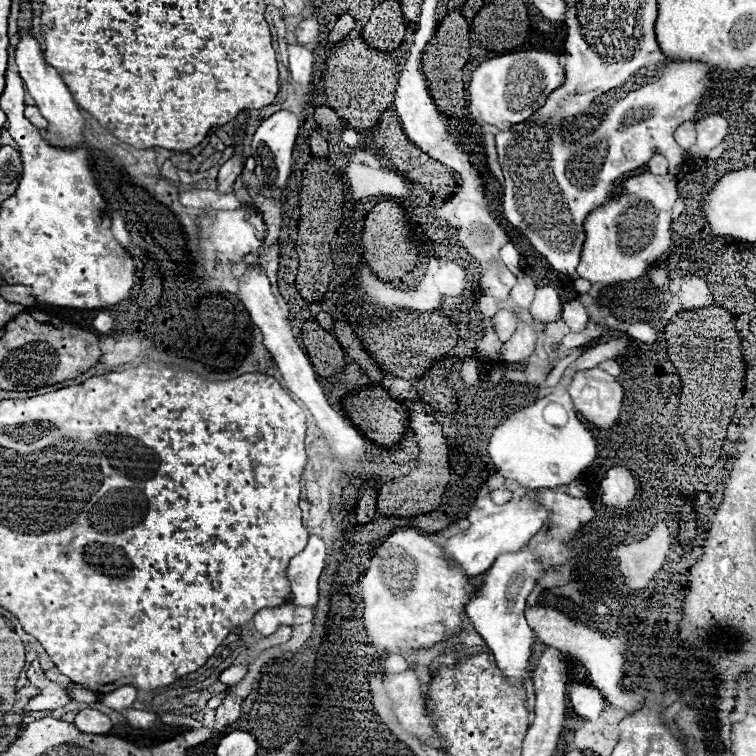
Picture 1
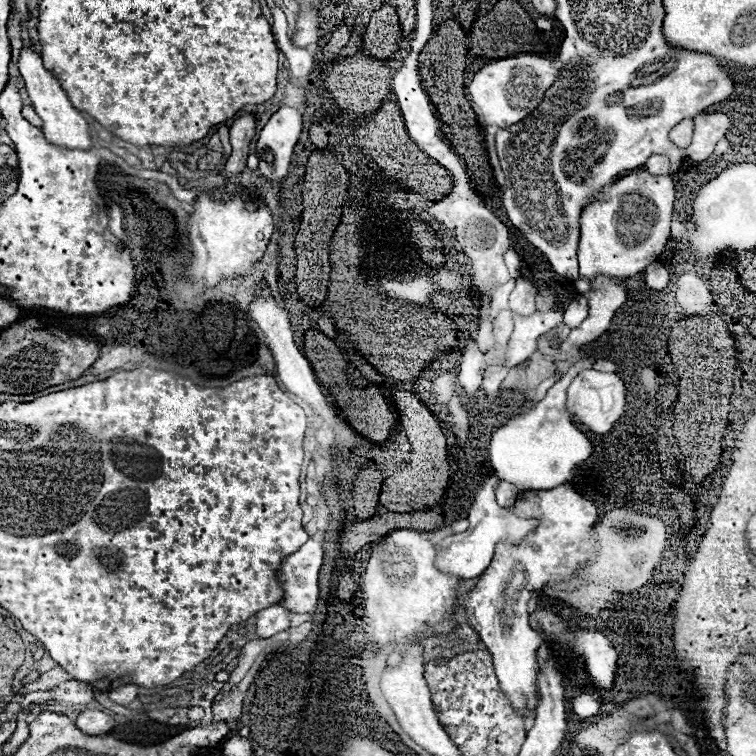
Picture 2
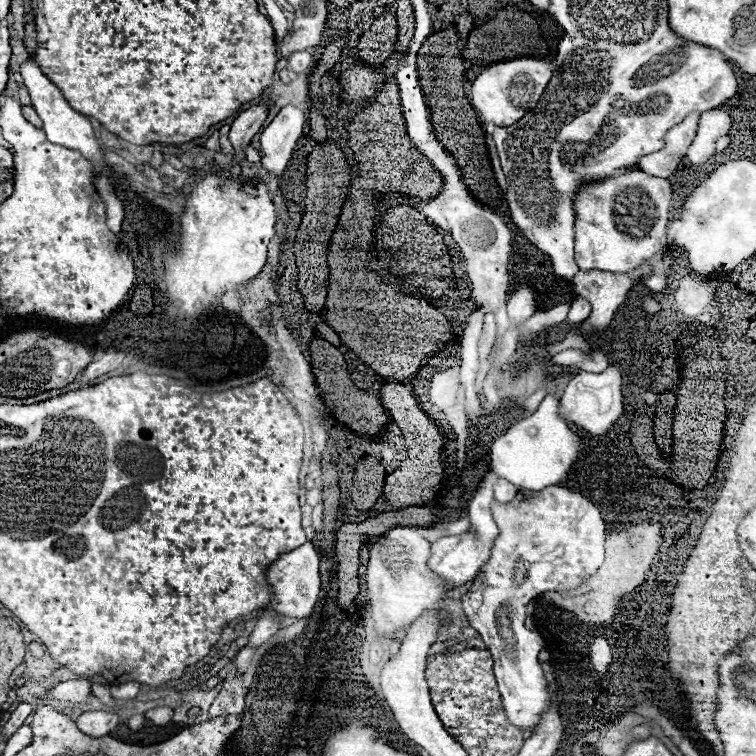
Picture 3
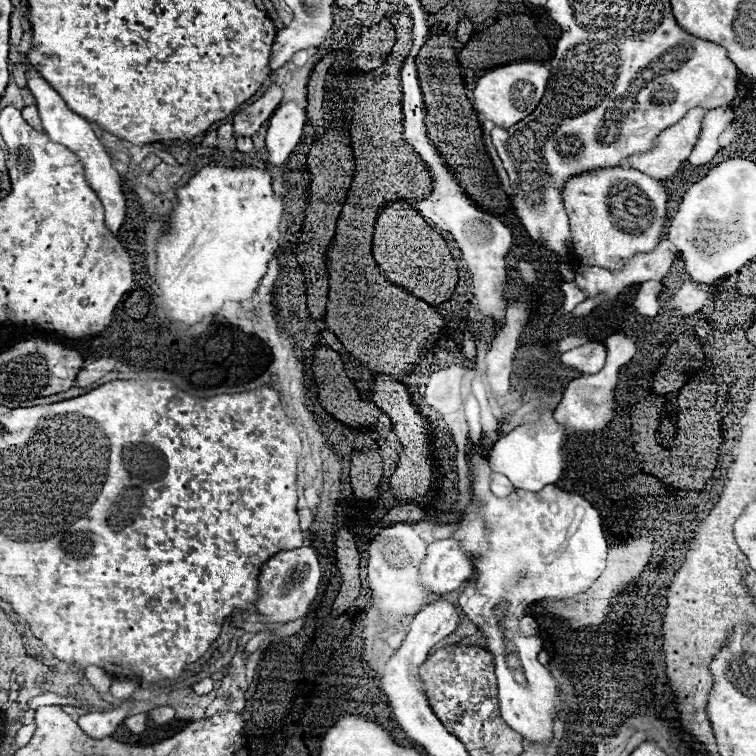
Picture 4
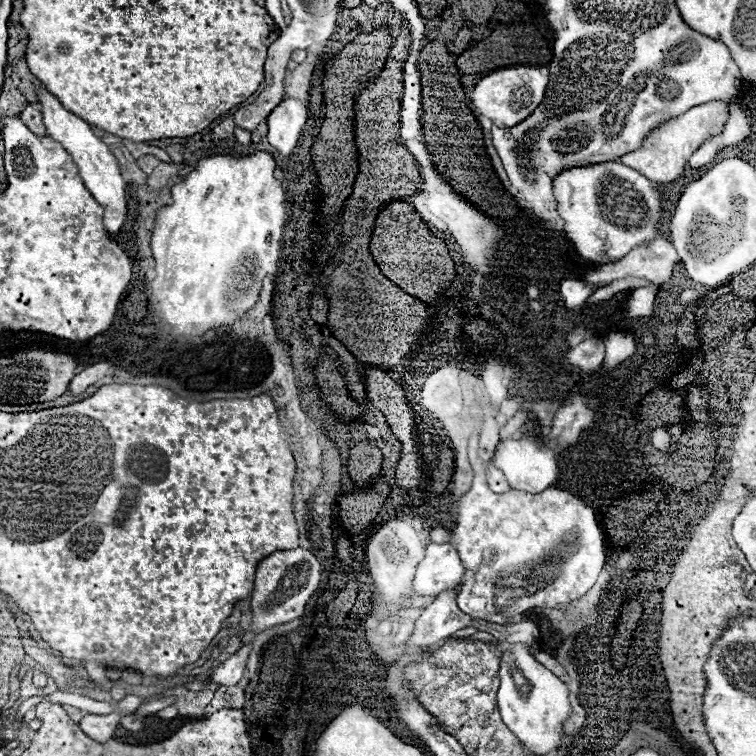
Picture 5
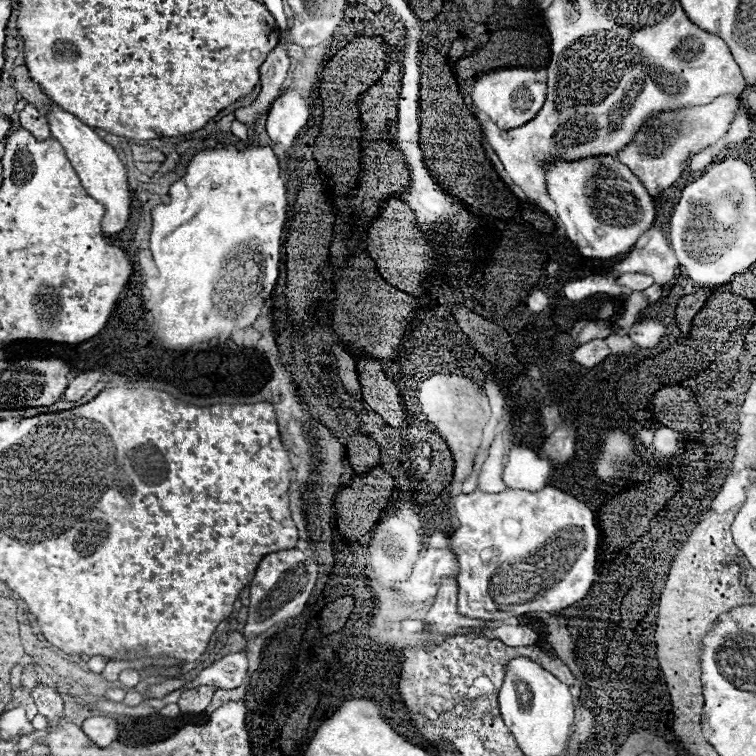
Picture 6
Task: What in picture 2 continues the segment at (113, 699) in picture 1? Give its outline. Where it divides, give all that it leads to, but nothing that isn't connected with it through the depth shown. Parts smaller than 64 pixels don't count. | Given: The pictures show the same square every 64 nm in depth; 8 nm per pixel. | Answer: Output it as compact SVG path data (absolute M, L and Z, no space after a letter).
M126 684L126 686L120 686L120 688L112 690L112 692L108 694L108 698L110 698L112 702L120 704L120 706L126 706L126 704L130 704L130 702L136 698L136 694L138 694L138 686L136 686L136 684Z

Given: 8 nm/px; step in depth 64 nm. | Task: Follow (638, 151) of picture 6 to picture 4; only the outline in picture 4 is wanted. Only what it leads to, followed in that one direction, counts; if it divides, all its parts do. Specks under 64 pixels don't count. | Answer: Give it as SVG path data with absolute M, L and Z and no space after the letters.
M702 108L690 110L680 122L666 128L658 136L656 148L644 154L634 154L632 158L628 158L628 164L648 174L650 178L658 178L658 180L672 178L678 172L680 164L690 156L698 140L698 134L702 130L704 114L706 110Z

